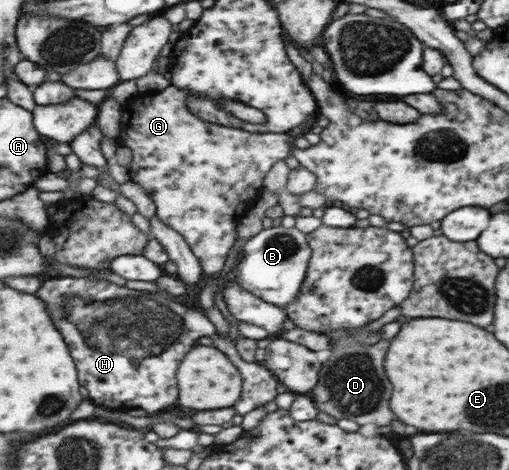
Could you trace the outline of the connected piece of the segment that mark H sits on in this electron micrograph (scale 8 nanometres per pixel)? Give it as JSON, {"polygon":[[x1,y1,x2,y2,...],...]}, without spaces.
{"polygon":[[65,276,46,280,38,292,50,308,54,322,62,328,74,360,78,360,78,372,82,384,88,388,95,405,110,410,142,408,147,412,162,412,178,402,178,364,204,336,216,336,216,326,206,318,203,310,196,311,184,304,167,299,162,293,132,290,108,280,88,280]]}

